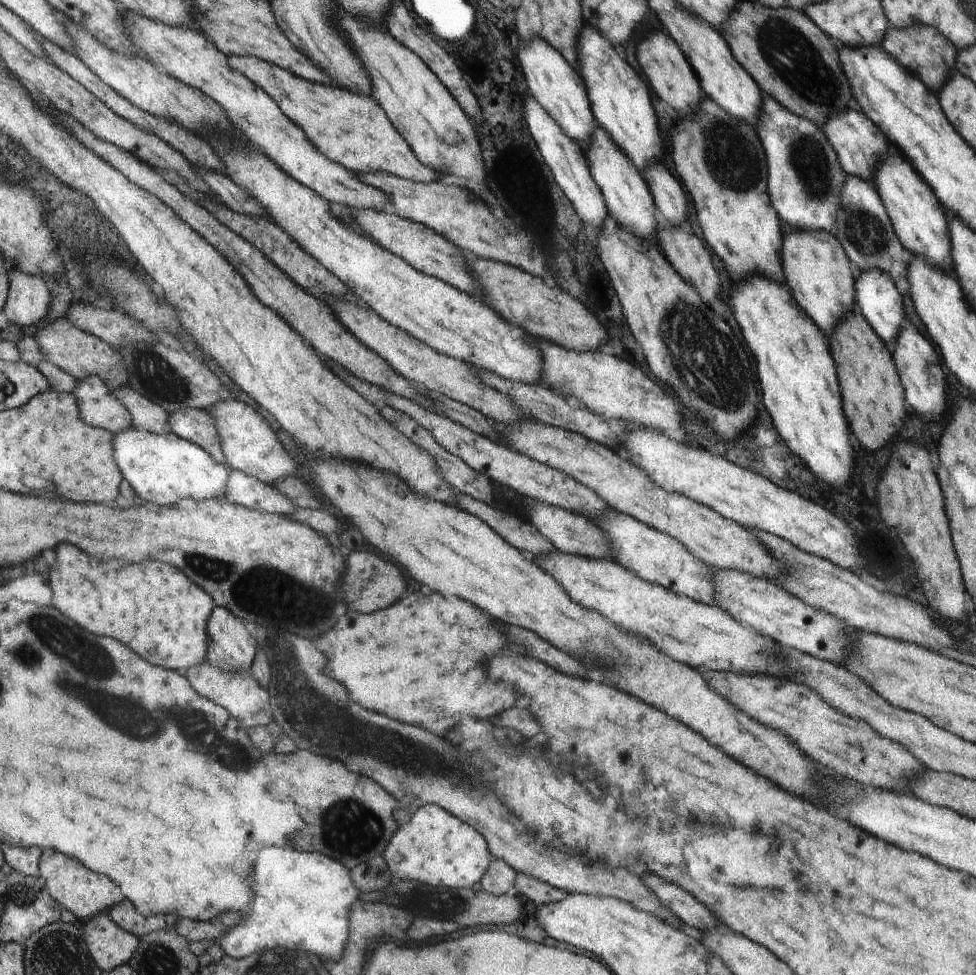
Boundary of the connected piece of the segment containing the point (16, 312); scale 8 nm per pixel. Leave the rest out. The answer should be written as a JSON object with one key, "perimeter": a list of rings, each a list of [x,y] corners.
{"perimeter":[[[16,266],[12,269],[11,298],[5,308],[5,314],[13,324],[35,326],[50,312],[50,292],[45,280],[24,274]]]}

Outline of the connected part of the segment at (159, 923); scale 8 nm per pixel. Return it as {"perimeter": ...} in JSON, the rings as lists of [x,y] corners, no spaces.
{"perimeter":[[[123,900],[119,905],[106,913],[121,929],[143,937],[149,932],[162,931],[168,924],[170,928],[176,924],[176,916],[148,915],[140,913],[130,900]]]}

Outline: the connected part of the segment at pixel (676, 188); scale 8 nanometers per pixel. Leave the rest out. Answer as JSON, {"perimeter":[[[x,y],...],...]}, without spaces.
{"perimeter":[[[652,161],[644,167],[644,170],[644,176],[648,176],[650,192],[654,196],[656,222],[658,222],[658,210],[660,210],[661,227],[673,227],[688,220],[685,190],[669,168],[661,161]]]}

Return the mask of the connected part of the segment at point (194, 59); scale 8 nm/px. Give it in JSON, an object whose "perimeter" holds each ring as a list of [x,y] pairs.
{"perimeter":[[[124,10],[123,13],[127,31],[149,56],[152,64],[215,100],[225,110],[227,119],[231,120],[235,128],[248,137],[254,147],[288,173],[288,176],[295,177],[300,184],[307,185],[328,202],[339,202],[352,209],[392,210],[391,200],[384,191],[361,181],[350,169],[319,151],[312,140],[309,140],[304,128],[289,119],[276,100],[264,92],[264,89],[233,69],[229,65],[228,56],[206,36],[188,27],[167,25],[132,11]]]}

